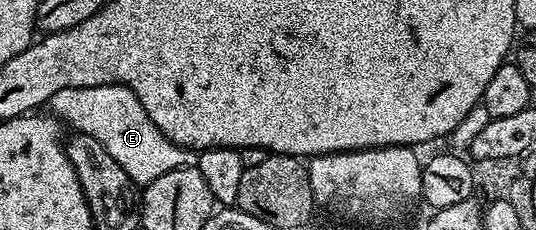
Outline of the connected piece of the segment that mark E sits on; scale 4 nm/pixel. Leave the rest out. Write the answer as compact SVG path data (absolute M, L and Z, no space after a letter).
M127 86L65 88L51 99L49 109L72 131L93 136L93 140L97 140L97 144L101 144L101 148L105 148L105 152L125 168L125 176L140 187L157 180L157 176L165 176L165 172L196 165L196 151L173 144L173 140L164 136L161 128L149 120L149 112L141 108L141 100L137 100Z

